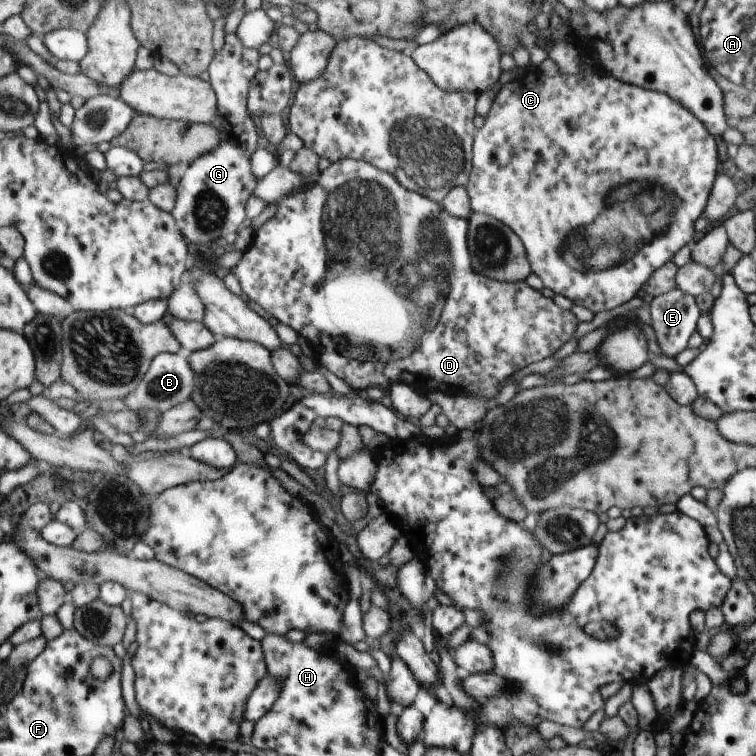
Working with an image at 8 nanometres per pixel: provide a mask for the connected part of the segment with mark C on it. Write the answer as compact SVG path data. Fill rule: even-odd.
M536 68L531 72L521 72L517 78L513 78L512 82L503 84L493 97L489 111L484 116L483 126L477 129L477 136L473 138L471 174L464 187L473 213L487 214L495 218L519 237L526 252L530 272L539 277L542 286L549 288L555 295L564 296L573 304L584 306L594 315L596 312L621 306L635 297L635 292L643 288L645 281L652 276L652 273L667 262L683 244L691 240L693 222L701 216L707 205L712 190L711 184L715 178L715 168L717 168L717 154L715 154L715 142L711 134L705 130L700 119L693 118L691 112L685 110L681 103L673 102L669 96L625 84L613 78L612 75L607 76L598 72L592 76L558 73L549 77L544 76ZM627 180L653 180L657 184L645 186L645 182L631 182L627 184L627 188L625 186L617 188L617 184L623 184ZM601 210L605 210L605 222L597 224L597 214L601 214Z

